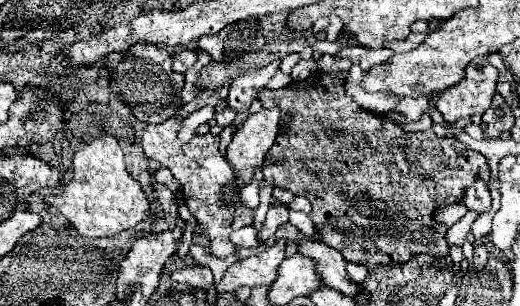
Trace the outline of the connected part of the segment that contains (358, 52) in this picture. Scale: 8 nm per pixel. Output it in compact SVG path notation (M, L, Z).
M351 47L347 49L347 53L337 53L339 59L349 57L353 65L361 67L364 71L367 71L376 65L380 65L381 63L385 63L393 54L393 50L389 48L370 50L365 49L364 47Z

